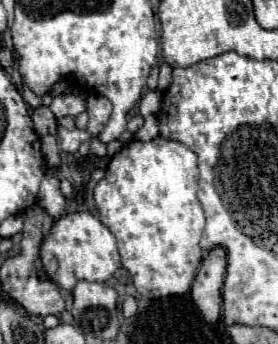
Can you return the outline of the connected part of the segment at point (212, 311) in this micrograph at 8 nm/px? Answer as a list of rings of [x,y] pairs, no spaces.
[[[217,246],[209,250],[191,288],[191,298],[209,324],[219,322],[221,316],[221,286],[225,278],[225,264],[223,248]]]

